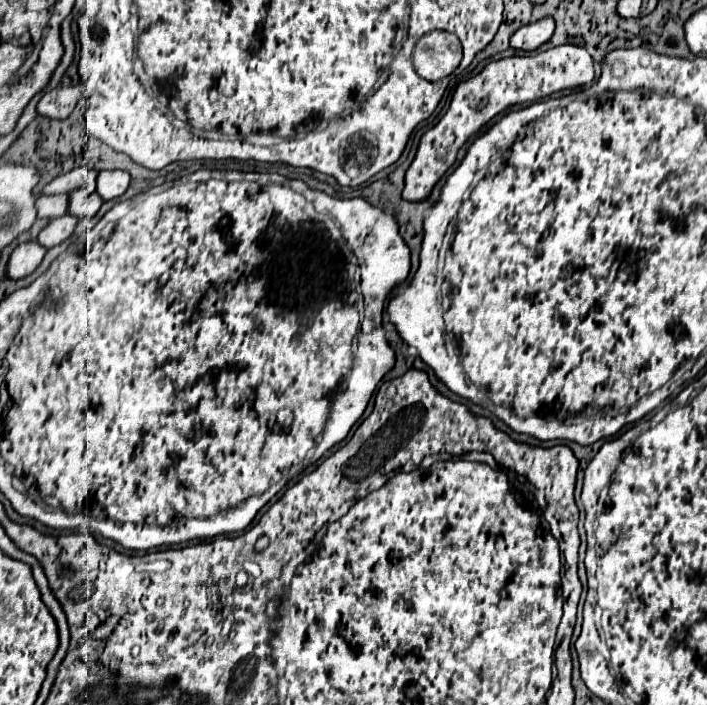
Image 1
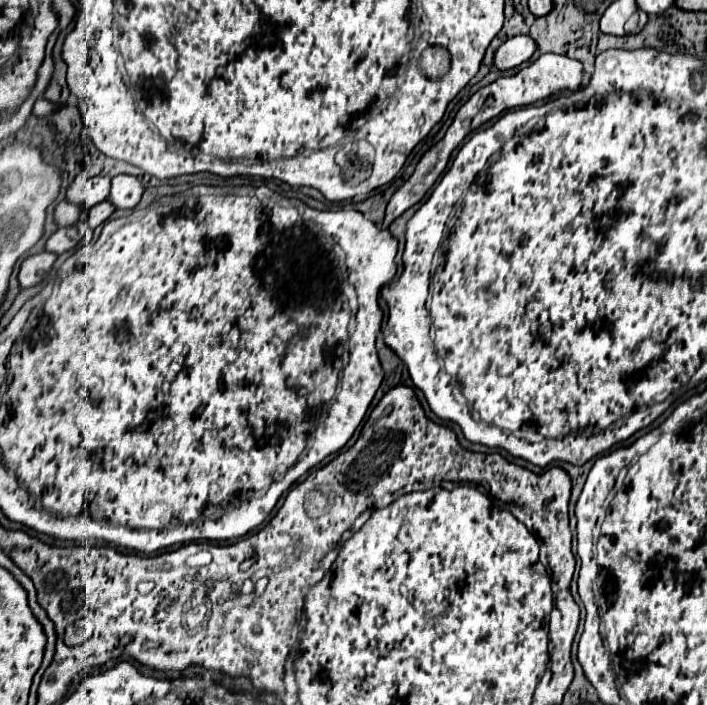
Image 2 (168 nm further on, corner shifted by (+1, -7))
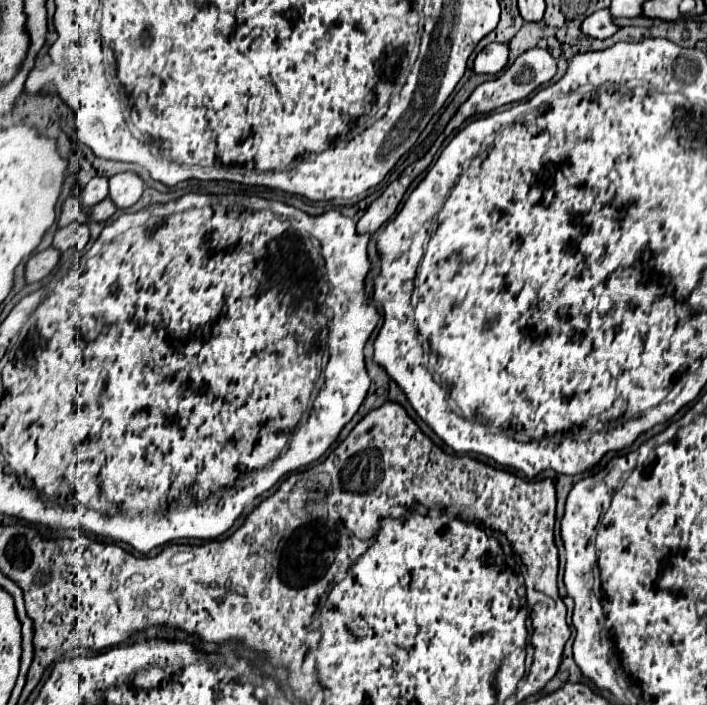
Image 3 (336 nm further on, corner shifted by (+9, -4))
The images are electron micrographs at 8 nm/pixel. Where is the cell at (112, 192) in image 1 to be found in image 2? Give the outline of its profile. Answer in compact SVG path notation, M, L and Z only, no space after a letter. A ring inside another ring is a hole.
M120 174L120 176L114 176L112 178L112 188L110 188L108 200L116 208L128 210L128 208L134 208L140 202L142 192L144 192L144 188L142 188L142 184L138 182L136 176Z

